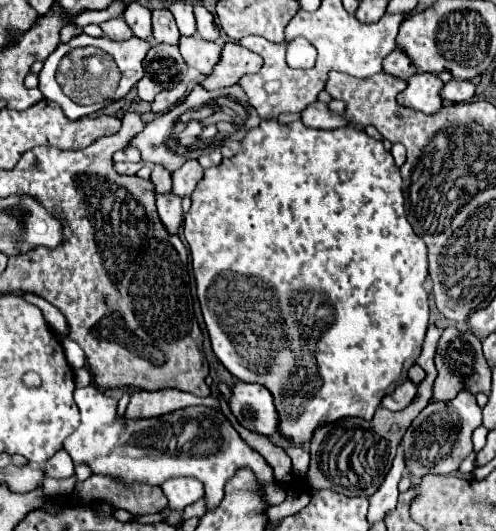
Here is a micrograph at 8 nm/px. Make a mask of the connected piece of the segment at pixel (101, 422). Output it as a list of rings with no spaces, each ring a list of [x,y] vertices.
[[[93,383],[75,389],[75,403],[81,411],[81,425],[63,441],[63,449],[75,465],[87,465],[95,475],[113,477],[123,485],[161,485],[173,477],[195,477],[203,483],[207,511],[221,503],[225,483],[239,469],[251,469],[261,487],[275,483],[273,467],[241,439],[221,409],[197,405],[161,417],[131,421],[117,413],[117,399],[103,395]]]

